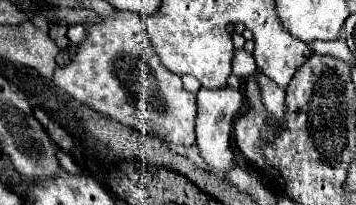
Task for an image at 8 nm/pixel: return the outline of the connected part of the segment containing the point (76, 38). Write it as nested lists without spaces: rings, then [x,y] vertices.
[[[75,24],[68,28],[67,37],[73,45],[78,45],[85,40],[87,33],[82,24]]]

